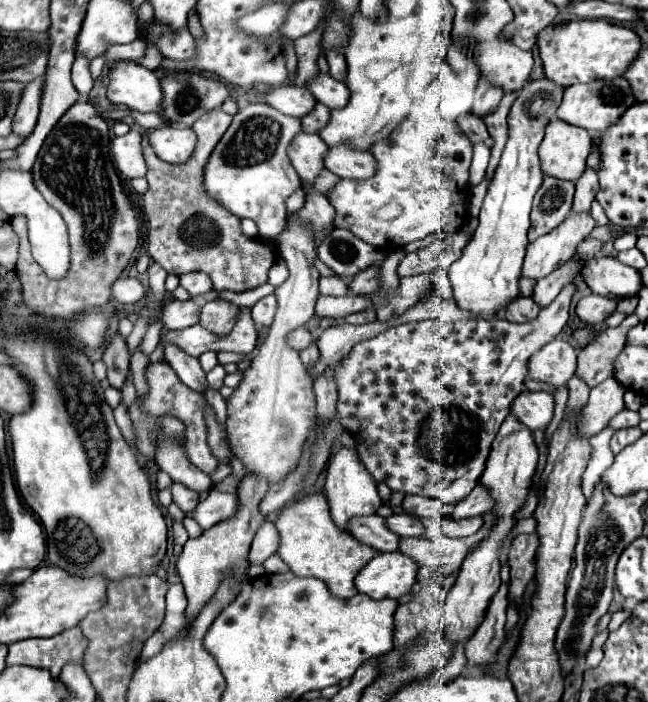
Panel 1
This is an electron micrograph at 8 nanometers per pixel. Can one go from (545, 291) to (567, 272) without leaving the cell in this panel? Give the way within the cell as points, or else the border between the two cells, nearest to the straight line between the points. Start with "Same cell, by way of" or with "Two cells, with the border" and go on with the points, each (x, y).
Same cell, by way of (549, 292)

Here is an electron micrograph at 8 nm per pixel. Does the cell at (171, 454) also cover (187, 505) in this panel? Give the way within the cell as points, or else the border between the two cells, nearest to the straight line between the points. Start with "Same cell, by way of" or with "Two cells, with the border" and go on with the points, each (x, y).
Two cells, with the border (174, 483), (180, 483), (182, 484), (182, 486), (185, 486), (186, 488), (189, 488), (190, 490), (197, 492), (199, 495)

